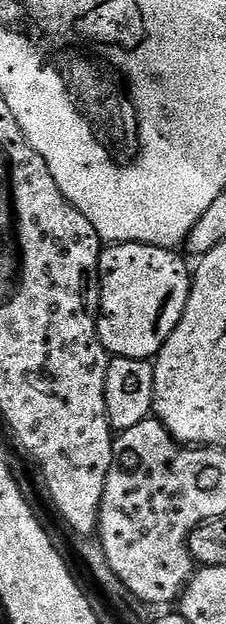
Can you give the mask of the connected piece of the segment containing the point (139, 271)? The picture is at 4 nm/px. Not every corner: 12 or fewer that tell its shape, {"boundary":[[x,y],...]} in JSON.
{"boundary":[[153,244],[100,254],[96,333],[152,360],[192,293],[190,264]]}

